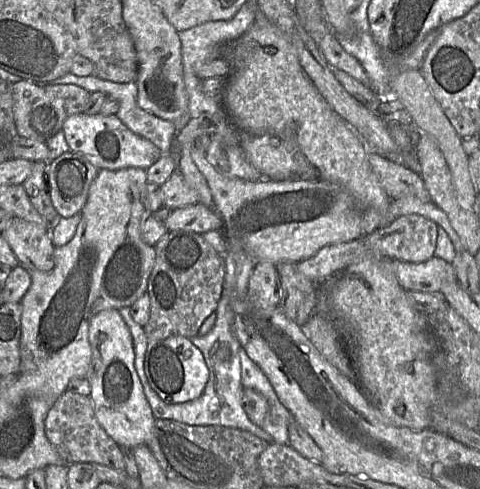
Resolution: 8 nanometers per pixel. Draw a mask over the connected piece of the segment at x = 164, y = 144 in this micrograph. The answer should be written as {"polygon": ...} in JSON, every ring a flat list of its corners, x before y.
{"polygon":[[67,73,66,75,54,79,50,82,36,85,64,85,64,84,73,84,79,87,82,87,93,93,95,91,103,92,107,95,107,98,115,99,119,108,116,112,116,116,122,121,122,123,128,127,135,134,148,139,151,141,162,153,162,155,167,155,170,152,172,142,174,141,177,131,174,124,168,120,161,119,154,114,151,114,137,105,137,85,135,82,129,83,116,83,112,81,107,81,98,78,95,75,90,75,86,77,81,77,74,75,72,73]]}

